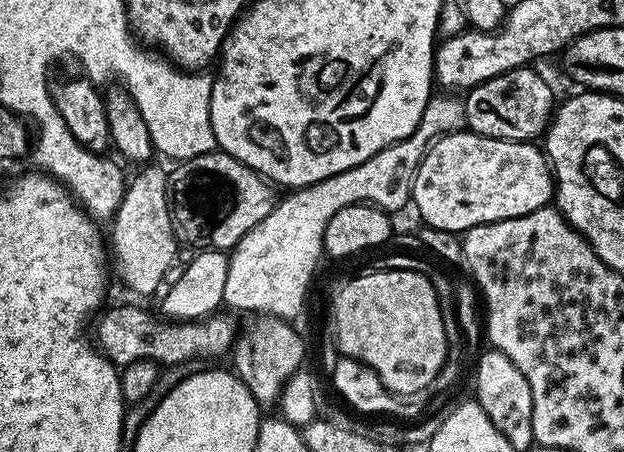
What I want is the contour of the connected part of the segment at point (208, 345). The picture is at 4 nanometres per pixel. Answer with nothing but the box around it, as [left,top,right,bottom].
[95,308,235,366]

